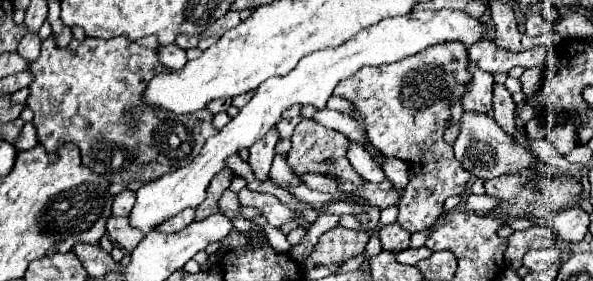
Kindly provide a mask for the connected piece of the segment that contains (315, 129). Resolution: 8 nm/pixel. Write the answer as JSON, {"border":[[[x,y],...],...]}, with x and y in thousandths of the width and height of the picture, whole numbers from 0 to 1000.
{"border":[[[508,427],[497,448],[491,498],[494,498],[494,527],[484,548],[484,577],[497,605],[497,619],[528,612],[528,619],[545,619],[545,626],[578,633],[602,662],[612,655],[612,633],[595,605],[595,591],[585,569],[585,484],[578,484],[575,470],[555,463],[541,441],[535,441],[531,427]]]}

